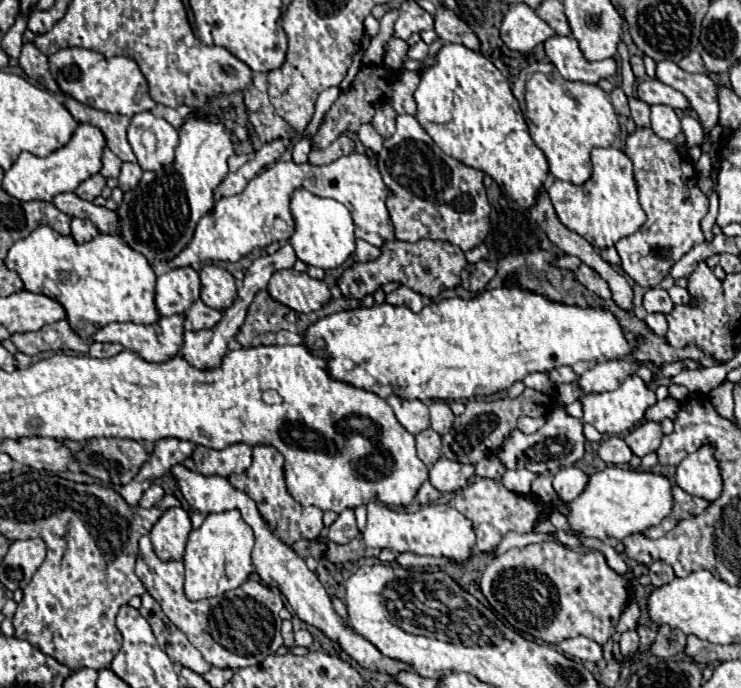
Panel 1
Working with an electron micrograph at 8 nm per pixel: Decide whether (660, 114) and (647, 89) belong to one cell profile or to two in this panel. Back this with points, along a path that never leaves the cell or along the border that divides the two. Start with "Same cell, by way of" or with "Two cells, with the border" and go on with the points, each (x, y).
Two cells, with the border (650, 106), (654, 104), (669, 105), (669, 107), (673, 107), (673, 109), (676, 109), (679, 112)

